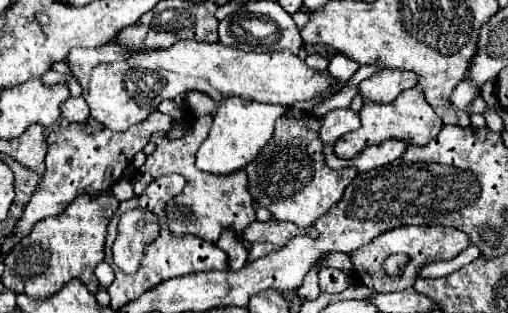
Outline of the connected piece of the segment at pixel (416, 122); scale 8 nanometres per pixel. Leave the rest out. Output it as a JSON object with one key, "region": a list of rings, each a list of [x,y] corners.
{"region":[[[408,89],[404,91],[392,105],[372,105],[364,103],[360,111],[362,127],[358,131],[346,133],[340,141],[334,145],[334,153],[342,159],[352,159],[358,153],[362,153],[370,145],[378,145],[386,139],[398,139],[408,145],[428,145],[430,139],[434,139],[442,127],[440,117],[434,113],[434,109],[426,103],[426,97],[420,89]]]}

